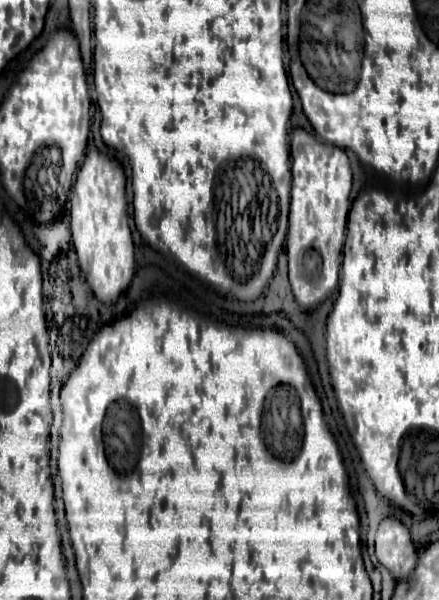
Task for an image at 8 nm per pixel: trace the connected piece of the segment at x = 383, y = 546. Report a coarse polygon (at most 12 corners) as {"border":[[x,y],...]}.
{"border":[[396,518],[380,522],[376,558],[406,580],[416,566],[410,532]]}

